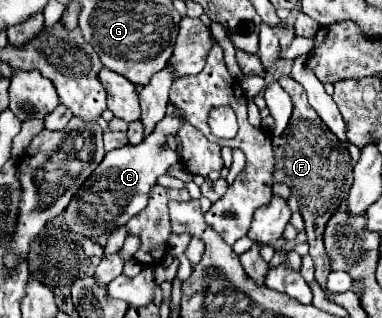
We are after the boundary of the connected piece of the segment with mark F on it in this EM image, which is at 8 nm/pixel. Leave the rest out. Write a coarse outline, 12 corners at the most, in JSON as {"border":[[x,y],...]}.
{"border":[[302,85],[274,137],[276,179],[298,199],[316,281],[330,259],[324,227],[354,181],[346,145],[322,125]]}

